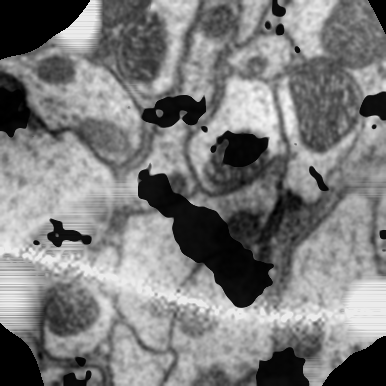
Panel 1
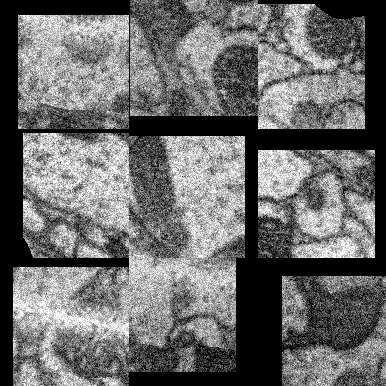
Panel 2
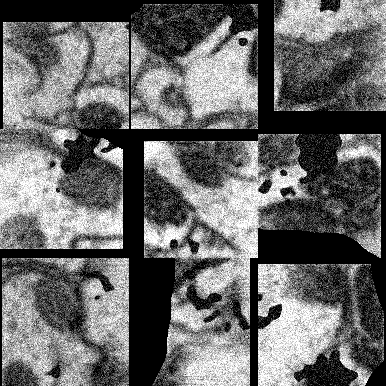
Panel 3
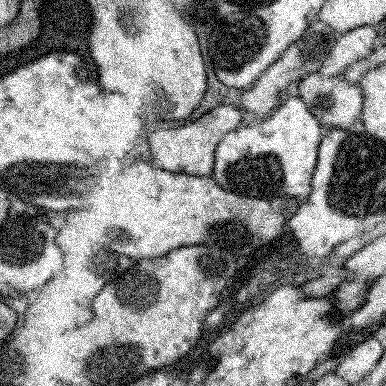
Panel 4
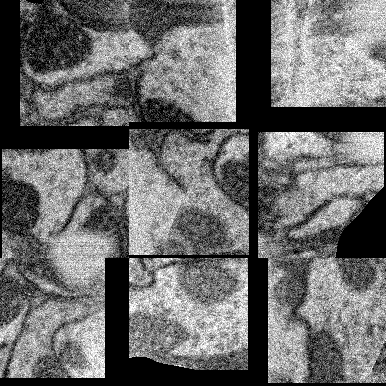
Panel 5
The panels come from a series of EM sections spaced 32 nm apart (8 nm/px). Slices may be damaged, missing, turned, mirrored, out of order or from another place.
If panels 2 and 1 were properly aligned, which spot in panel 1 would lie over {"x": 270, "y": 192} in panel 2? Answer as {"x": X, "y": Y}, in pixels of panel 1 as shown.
{"x": 269, "y": 98}

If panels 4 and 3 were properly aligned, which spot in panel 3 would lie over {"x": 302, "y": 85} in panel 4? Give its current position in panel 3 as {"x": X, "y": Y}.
{"x": 178, "y": 124}

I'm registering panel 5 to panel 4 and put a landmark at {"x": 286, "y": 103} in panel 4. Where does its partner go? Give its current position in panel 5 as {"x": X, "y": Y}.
{"x": 80, "y": 120}

